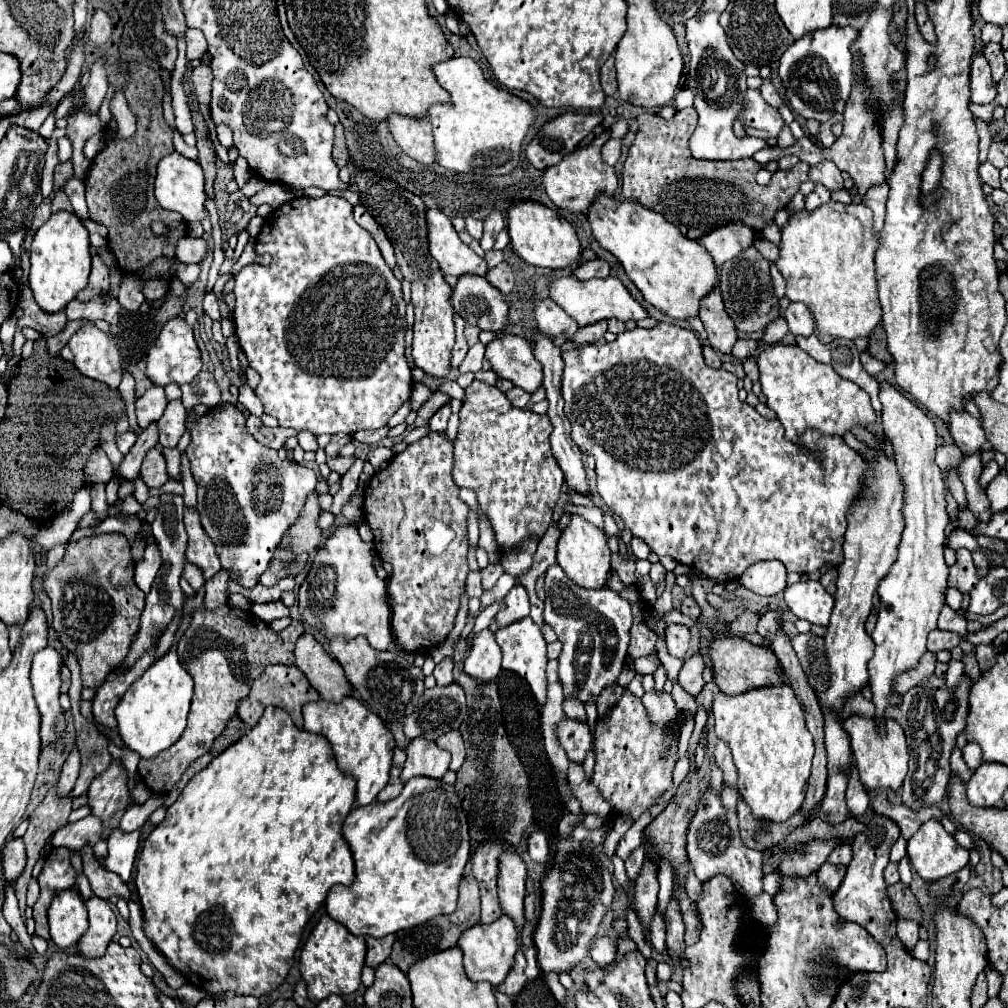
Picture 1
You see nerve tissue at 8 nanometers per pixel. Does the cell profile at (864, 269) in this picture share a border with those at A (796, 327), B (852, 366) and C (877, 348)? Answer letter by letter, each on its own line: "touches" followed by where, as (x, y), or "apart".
A: touches (809, 310)
B: touches (833, 338)
C: touches (874, 328)

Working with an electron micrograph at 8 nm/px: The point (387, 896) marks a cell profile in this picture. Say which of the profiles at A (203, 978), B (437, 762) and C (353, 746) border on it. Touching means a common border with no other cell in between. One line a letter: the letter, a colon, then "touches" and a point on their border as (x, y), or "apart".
A: touches (350, 853)
B: touches (423, 775)
C: touches (367, 804)

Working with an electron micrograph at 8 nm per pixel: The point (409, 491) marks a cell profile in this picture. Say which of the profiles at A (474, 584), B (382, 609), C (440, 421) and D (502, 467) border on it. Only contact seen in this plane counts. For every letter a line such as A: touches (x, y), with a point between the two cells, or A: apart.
A: touches (465, 580)
B: touches (390, 611)
C: touches (437, 431)
D: touches (451, 469)

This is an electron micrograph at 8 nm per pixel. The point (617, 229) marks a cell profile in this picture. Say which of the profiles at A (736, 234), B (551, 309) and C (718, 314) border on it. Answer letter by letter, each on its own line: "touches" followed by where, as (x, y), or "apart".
A: touches (707, 252)
B: apart
C: touches (704, 296)

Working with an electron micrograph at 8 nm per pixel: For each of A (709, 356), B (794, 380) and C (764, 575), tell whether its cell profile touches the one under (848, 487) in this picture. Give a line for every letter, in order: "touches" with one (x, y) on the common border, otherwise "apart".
A: touches (705, 361)
B: touches (802, 432)
C: touches (766, 559)

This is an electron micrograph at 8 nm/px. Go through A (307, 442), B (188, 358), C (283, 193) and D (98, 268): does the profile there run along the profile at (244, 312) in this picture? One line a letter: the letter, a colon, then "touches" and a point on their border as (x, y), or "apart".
A: touches (308, 431)
B: apart
C: touches (284, 203)
D: apart

